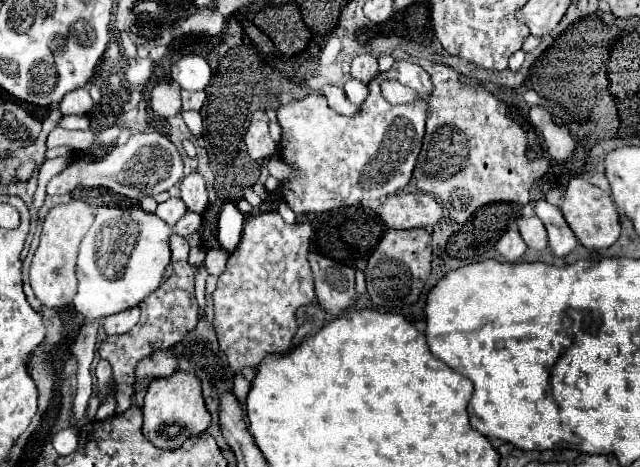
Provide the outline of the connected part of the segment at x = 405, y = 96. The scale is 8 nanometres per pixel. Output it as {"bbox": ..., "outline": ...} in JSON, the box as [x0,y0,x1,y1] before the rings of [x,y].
{"bbox":[381,80,419,105],"outline":[[[393,80],[384,81],[381,84],[381,92],[383,97],[393,105],[412,103],[419,97],[411,88]]]}

